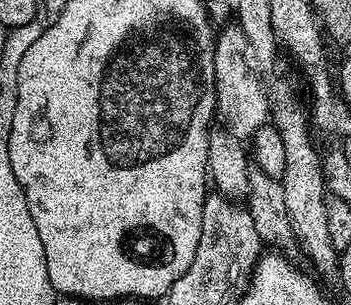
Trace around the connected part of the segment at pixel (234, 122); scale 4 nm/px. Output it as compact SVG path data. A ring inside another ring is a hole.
M230 23L225 30L218 32L215 37L215 91L217 92L216 116L226 133L245 143L253 138L255 131L263 127L270 120L271 110L266 90L263 91L261 81L257 78L257 73L253 70L254 62L251 60L247 35L243 35L240 25Z

